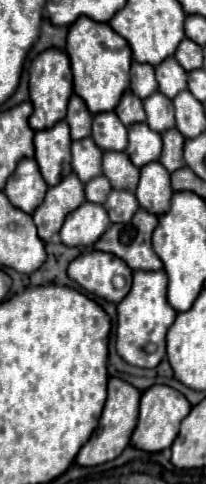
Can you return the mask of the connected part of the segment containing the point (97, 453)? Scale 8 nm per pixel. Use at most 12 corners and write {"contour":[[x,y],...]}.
{"contour":[[110,378],[98,430],[76,456],[98,466],[122,454],[140,390]]}

